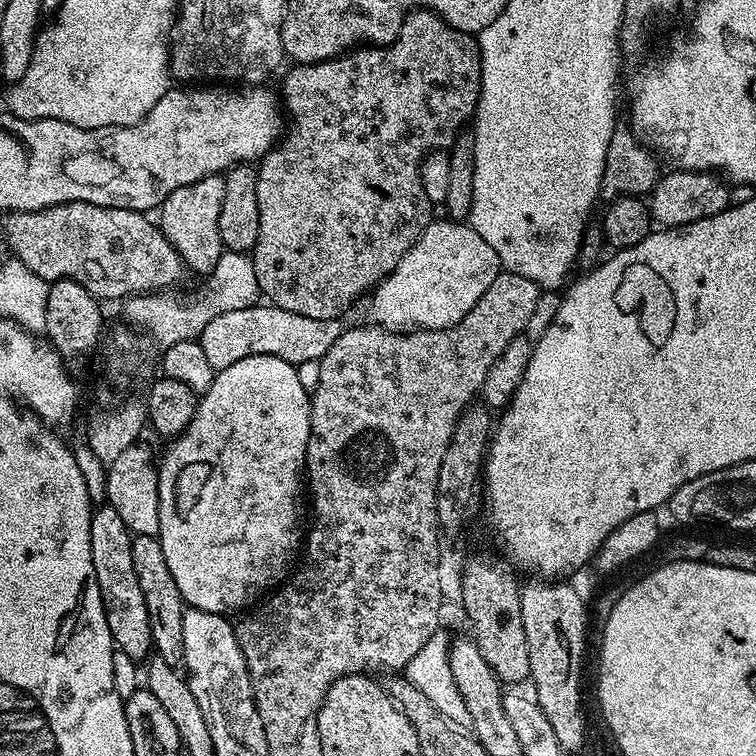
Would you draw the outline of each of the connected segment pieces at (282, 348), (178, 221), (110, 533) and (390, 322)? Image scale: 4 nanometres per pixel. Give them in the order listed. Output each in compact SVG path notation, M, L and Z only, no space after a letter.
M262 302L216 316L201 332L199 341L207 362L217 372L252 356L278 357L297 366L315 363L342 332L343 327L337 320L307 318Z
M217 174L207 176L198 182L190 182L190 186L182 186L166 198L166 202L158 209L158 227L180 255L185 269L189 273L205 272L211 274L218 266L226 249L218 234L218 218L222 214L222 198L226 195L224 176Z
M101 503L93 511L90 555L94 557L94 578L102 594L106 622L112 631L112 643L119 651L130 654L132 660L144 662L153 651L150 614L146 610L146 598L142 598L142 586L138 586L138 574L134 574L132 537L121 515L109 503Z
M438 218L428 224L414 246L403 255L395 270L377 284L366 299L359 301L345 313L344 320L350 326L366 325L389 329L392 332L449 328L457 325L474 308L478 298L490 288L501 271L498 254L483 241L482 236L473 230L471 225L449 218Z

